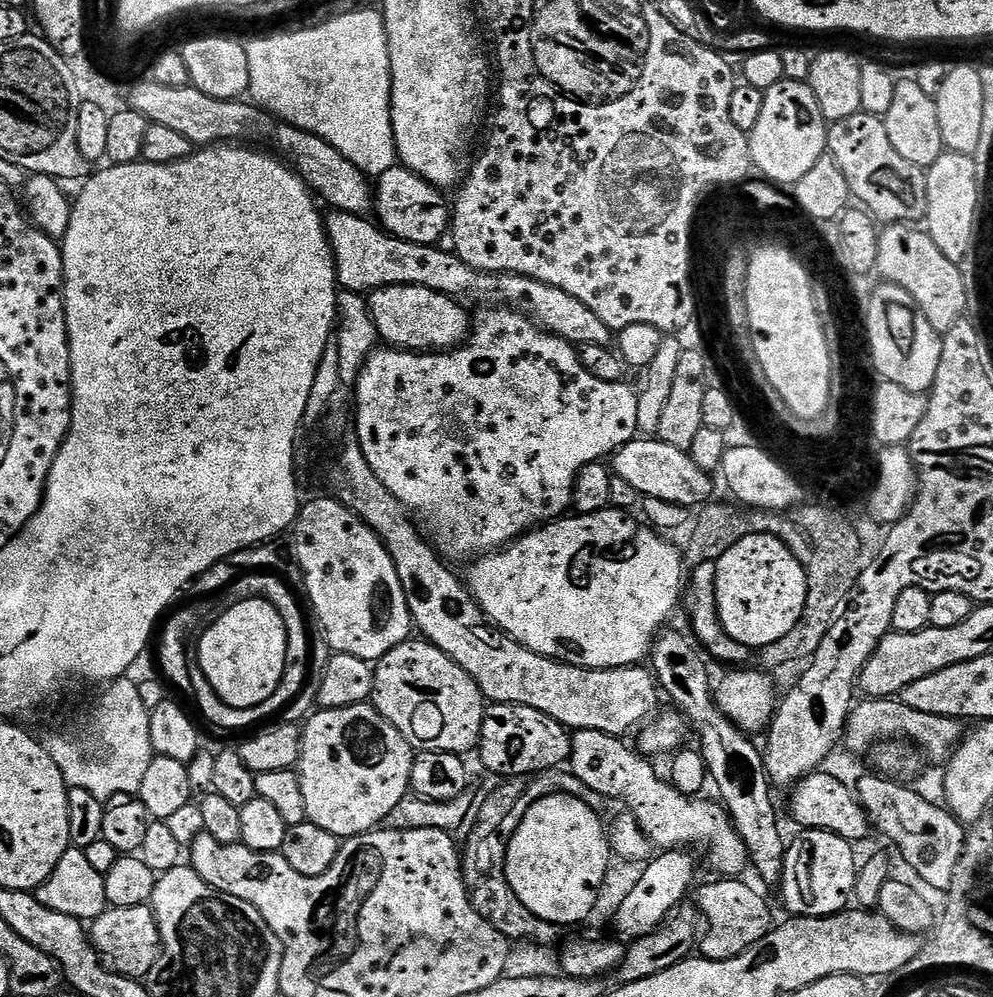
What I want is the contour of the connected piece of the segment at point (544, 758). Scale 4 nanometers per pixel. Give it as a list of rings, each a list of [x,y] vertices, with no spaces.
[[[489,703],[484,709],[484,717],[482,718],[482,730],[480,731],[478,745],[479,752],[485,770],[500,776],[496,778],[527,778],[538,772],[544,772],[546,769],[561,767],[571,759],[571,733],[557,720],[542,714],[541,711],[534,710],[530,706]]]

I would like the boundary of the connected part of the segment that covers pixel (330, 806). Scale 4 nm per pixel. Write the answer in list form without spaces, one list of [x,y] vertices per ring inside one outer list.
[[[371,703],[355,704],[354,706],[346,706],[345,708],[325,708],[316,710],[316,713],[305,723],[302,728],[300,738],[300,762],[298,765],[298,775],[302,782],[302,798],[306,798],[306,814],[308,815],[307,823],[314,826],[322,826],[322,830],[330,830],[330,834],[341,838],[350,836],[360,836],[364,832],[370,832],[379,829],[385,823],[390,814],[390,810],[394,810],[394,806],[398,806],[398,802],[402,802],[402,798],[409,795],[410,785],[412,783],[412,762],[414,759],[414,750],[406,742],[406,738],[402,738],[402,734],[390,722],[386,722],[386,718],[382,718],[382,714],[377,708],[373,708]]]

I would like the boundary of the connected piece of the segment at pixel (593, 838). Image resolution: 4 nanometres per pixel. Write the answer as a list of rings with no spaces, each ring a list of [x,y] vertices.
[[[547,796],[526,810],[526,818],[522,818],[514,838],[508,843],[506,854],[508,881],[526,910],[546,922],[561,926],[580,924],[595,910],[600,900],[600,887],[608,876],[610,861],[608,832],[606,824],[600,819],[601,813],[590,810],[586,802],[573,796]]]

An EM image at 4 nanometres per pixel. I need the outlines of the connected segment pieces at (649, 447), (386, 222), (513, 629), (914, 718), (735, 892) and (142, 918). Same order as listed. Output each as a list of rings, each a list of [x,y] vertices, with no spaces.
[[[637,438],[629,444],[623,444],[611,457],[610,468],[615,479],[628,482],[641,497],[649,500],[661,500],[677,504],[685,510],[696,510],[713,499],[713,477],[698,462],[694,462],[685,449],[670,446],[659,438]]]
[[[397,166],[386,170],[386,174],[375,181],[374,216],[383,231],[397,236],[399,240],[436,246],[450,232],[450,204],[444,201],[444,196],[441,189],[435,188],[409,168]]]
[[[613,506],[603,508],[601,512],[595,512],[589,516],[568,514],[561,519],[537,527],[535,530],[529,530],[523,536],[513,540],[511,544],[479,557],[471,565],[473,568],[470,591],[475,596],[485,617],[508,636],[515,638],[522,646],[543,656],[550,656],[553,660],[562,660],[565,664],[573,664],[579,668],[630,668],[643,665],[649,659],[653,644],[665,631],[664,623],[675,614],[679,604],[681,607],[686,567],[681,549],[676,548],[659,531],[643,526],[644,528],[638,529],[637,532],[628,532],[628,516],[627,511]]]
[[[864,698],[853,707],[848,717],[848,726],[844,733],[843,743],[848,744],[852,752],[871,753],[881,742],[903,740],[911,742],[933,765],[940,766],[952,759],[952,753],[960,747],[966,728],[961,721],[938,714],[922,714],[906,706],[899,698]]]
[[[720,878],[717,884],[708,884],[700,892],[700,908],[704,911],[704,916],[708,919],[708,933],[704,936],[704,941],[699,941],[700,948],[705,957],[710,960],[725,960],[726,958],[734,958],[738,954],[742,954],[750,946],[758,943],[764,935],[771,932],[774,927],[774,919],[772,920],[772,912],[768,909],[768,904],[751,888],[748,884],[743,884],[740,878]]]
[[[148,904],[109,907],[97,920],[91,921],[90,935],[92,945],[100,953],[105,965],[119,976],[129,976],[132,980],[147,977],[154,962],[160,957],[160,927]]]

